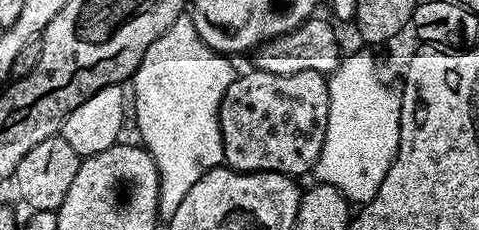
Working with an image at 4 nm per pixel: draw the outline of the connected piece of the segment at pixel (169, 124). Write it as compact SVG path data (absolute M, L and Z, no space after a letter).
M181 16L173 20L173 24L169 24L160 38L149 44L139 67L135 69L133 81L136 90L137 128L141 130L142 145L151 153L159 167L159 204L164 211L174 210L183 196L185 183L194 179L197 172L206 172L216 165L217 151L223 141L219 131L219 105L229 84L233 84L237 76L237 69L231 62L234 61L228 55L218 54L216 50L208 48L197 32L195 21L189 16Z

